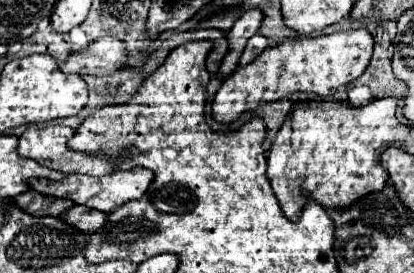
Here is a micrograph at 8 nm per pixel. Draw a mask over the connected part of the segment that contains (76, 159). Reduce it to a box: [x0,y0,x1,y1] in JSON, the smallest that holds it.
[17,126,115,176]

